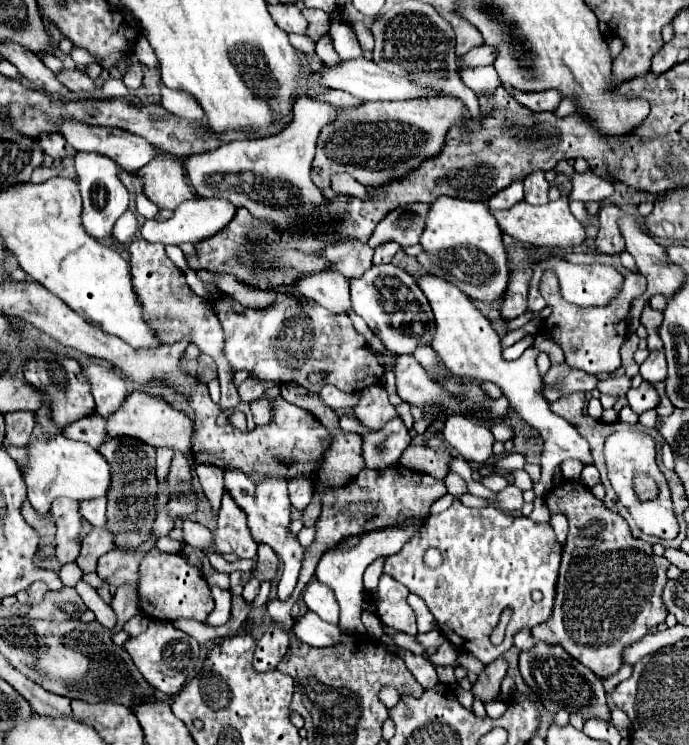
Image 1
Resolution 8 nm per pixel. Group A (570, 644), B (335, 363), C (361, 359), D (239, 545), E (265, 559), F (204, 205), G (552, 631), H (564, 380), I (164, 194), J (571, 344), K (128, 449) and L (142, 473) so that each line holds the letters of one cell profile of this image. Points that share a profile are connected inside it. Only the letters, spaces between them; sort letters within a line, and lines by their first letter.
A G
B C
D
E
F
H
I
J
K L

